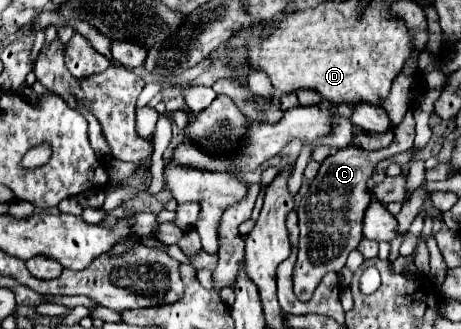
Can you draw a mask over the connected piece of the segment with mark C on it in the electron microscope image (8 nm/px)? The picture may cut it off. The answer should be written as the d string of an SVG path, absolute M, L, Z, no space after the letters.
M410 108L400 124L394 128L394 142L382 150L364 150L356 144L336 150L330 154L318 176L310 182L310 192L306 192L298 204L298 220L300 220L300 246L298 260L294 266L294 292L298 300L308 302L326 272L340 272L346 264L346 258L362 240L362 220L366 208L370 206L370 192L366 182L370 180L378 162L412 148L415 138L415 120L413 108Z

